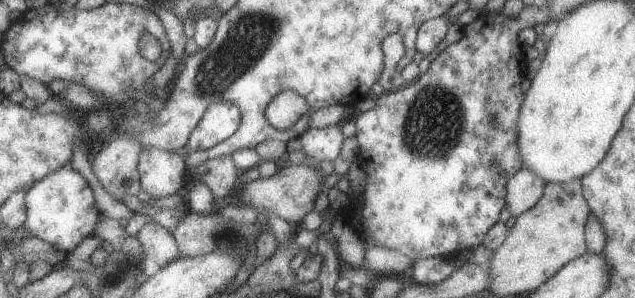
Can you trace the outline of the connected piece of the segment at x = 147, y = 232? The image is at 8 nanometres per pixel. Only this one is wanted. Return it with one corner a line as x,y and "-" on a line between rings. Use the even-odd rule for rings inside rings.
157,221
147,223
138,234
147,257
154,260
160,268
179,257
173,235

